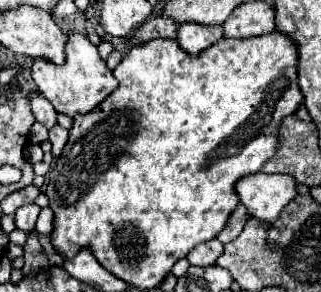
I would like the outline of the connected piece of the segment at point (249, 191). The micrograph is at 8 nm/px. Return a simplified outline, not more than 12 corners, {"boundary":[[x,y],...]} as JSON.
{"boundary":[[255,172],[235,184],[247,212],[273,222],[297,196],[285,174]]}

